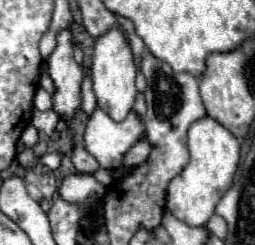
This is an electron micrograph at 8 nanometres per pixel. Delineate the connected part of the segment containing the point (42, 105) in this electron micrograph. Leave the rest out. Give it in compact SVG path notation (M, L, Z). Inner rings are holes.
M40 87L38 91L36 91L36 95L34 95L34 107L38 109L38 111L48 111L50 109L50 95Z

